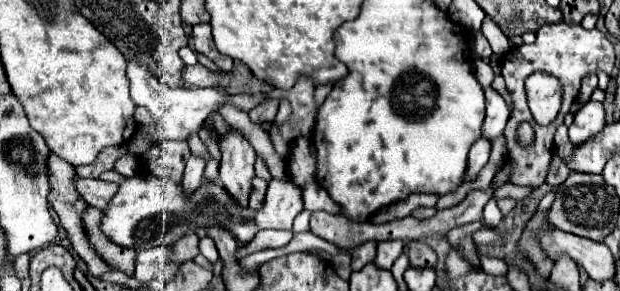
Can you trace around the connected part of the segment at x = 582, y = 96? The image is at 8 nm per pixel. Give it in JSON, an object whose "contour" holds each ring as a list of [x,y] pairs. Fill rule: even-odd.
{"contour":[[[594,73],[588,74],[581,82],[581,88],[579,90],[579,98],[577,102],[571,106],[571,112],[577,112],[585,102],[589,102],[593,90],[598,87],[598,77]]]}

